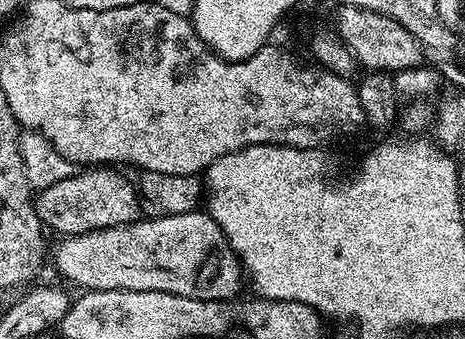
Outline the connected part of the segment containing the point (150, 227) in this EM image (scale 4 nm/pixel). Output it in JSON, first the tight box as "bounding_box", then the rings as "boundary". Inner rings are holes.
{"bounding_box":[51,210,243,301],"boundary":[[[194,210],[183,214],[150,215],[150,220],[138,218],[131,224],[120,224],[114,228],[100,228],[87,234],[66,236],[57,249],[52,249],[51,264],[65,280],[78,284],[78,289],[98,292],[99,290],[135,290],[136,292],[166,292],[179,294],[196,300],[232,301],[243,284],[243,265],[233,253],[229,239],[221,227],[209,217],[208,211]]]}

